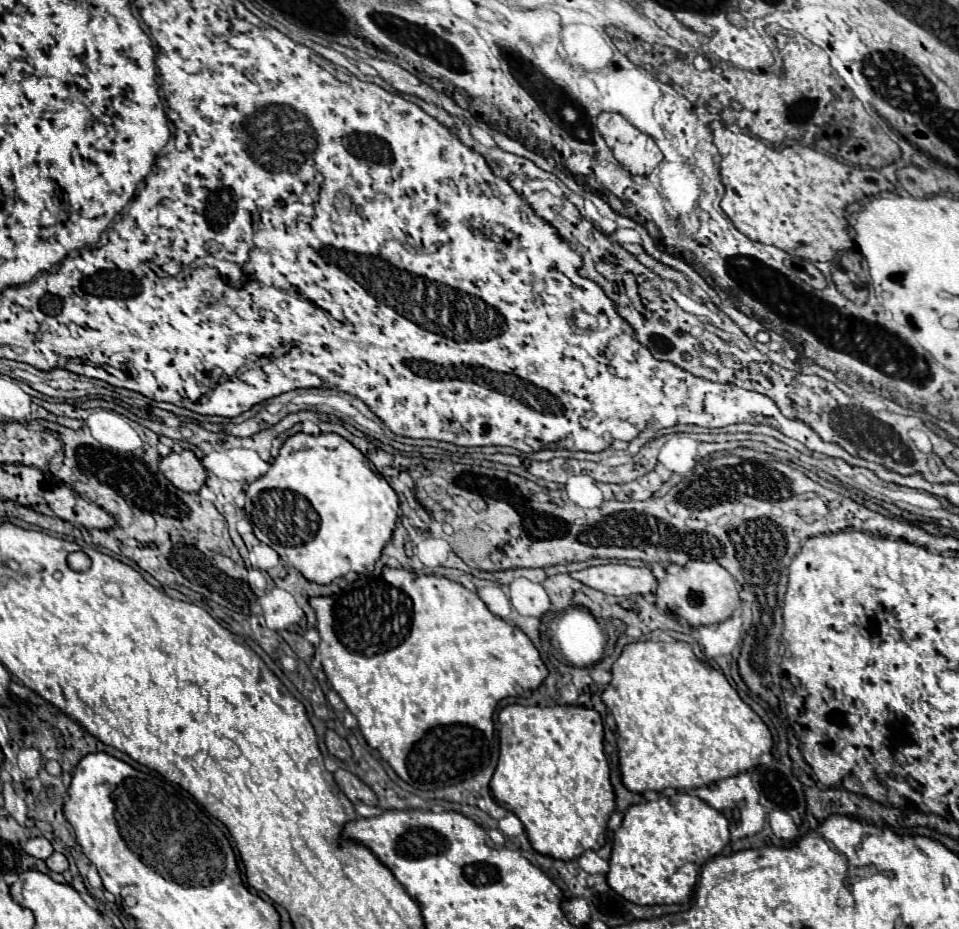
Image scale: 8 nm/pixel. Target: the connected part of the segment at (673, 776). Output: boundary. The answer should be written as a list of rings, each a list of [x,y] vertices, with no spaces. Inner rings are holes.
[[[639,641],[639,643],[631,643],[623,649],[621,657],[613,663],[611,669],[611,681],[607,685],[607,689],[601,695],[603,703],[607,705],[607,709],[611,711],[611,715],[615,717],[617,723],[617,731],[619,731],[619,739],[617,739],[617,747],[619,747],[619,767],[621,767],[621,775],[623,775],[623,785],[629,791],[635,793],[643,793],[643,791],[663,791],[665,787],[673,787],[673,789],[681,789],[681,791],[689,791],[689,789],[697,789],[703,787],[707,783],[713,781],[721,781],[733,775],[739,775],[751,767],[759,765],[761,755],[771,751],[773,745],[773,737],[771,731],[767,729],[767,725],[761,721],[761,717],[747,705],[741,701],[741,697],[737,695],[737,691],[729,685],[729,681],[725,679],[725,675],[717,669],[713,669],[709,663],[701,661],[695,657],[693,649],[689,643],[683,641],[675,641],[675,643],[663,643],[663,641]]]

